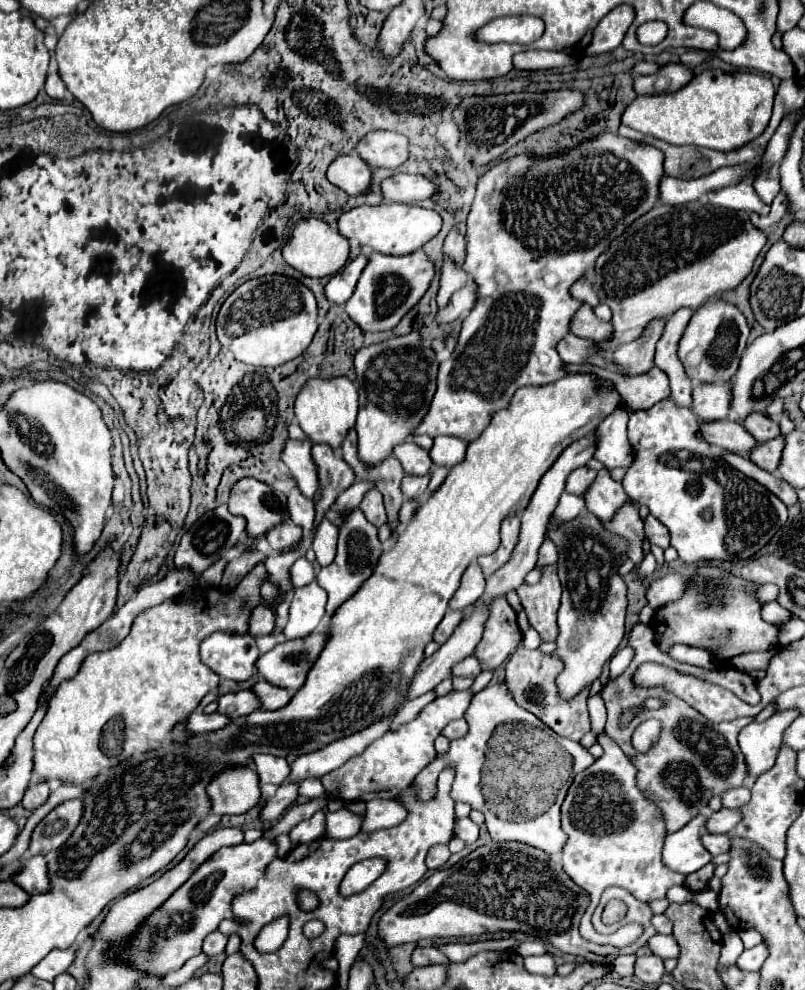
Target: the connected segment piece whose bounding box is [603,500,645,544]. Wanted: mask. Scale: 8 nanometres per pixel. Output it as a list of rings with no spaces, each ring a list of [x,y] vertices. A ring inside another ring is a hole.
[[[627,500],[609,522],[603,522],[603,528],[611,530],[611,534],[627,538],[627,542],[643,544],[645,540],[643,520],[639,518],[639,504],[635,504],[633,500]]]

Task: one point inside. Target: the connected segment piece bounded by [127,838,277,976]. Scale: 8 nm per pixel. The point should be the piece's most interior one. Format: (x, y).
(173, 934)

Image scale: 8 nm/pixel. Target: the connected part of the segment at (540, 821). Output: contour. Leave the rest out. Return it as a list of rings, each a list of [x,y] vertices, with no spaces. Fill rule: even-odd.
[[[505,682],[487,686],[473,696],[465,720],[469,734],[451,742],[449,752],[437,754],[415,778],[415,798],[429,802],[437,794],[439,772],[453,764],[457,774],[451,798],[467,802],[473,810],[485,814],[493,842],[523,842],[553,856],[567,844],[561,828],[561,804],[573,776],[591,764],[591,754],[573,740],[551,732],[535,714],[523,710],[511,698]],[[555,804],[555,812],[549,808]]]

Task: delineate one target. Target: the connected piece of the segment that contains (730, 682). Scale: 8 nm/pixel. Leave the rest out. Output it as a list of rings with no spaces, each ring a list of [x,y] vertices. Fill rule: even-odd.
[[[637,624],[631,630],[629,644],[635,648],[633,662],[629,664],[629,668],[621,676],[611,678],[599,692],[603,702],[605,702],[605,708],[607,708],[605,734],[609,738],[613,738],[613,742],[627,754],[631,764],[637,768],[639,790],[643,790],[643,794],[647,794],[647,800],[651,800],[661,810],[667,834],[673,834],[673,832],[681,830],[691,818],[695,818],[707,806],[711,796],[717,796],[723,790],[741,786],[745,782],[747,768],[745,768],[743,754],[737,746],[737,734],[741,732],[743,726],[751,724],[753,718],[741,718],[741,720],[733,720],[733,722],[709,722],[697,710],[693,710],[689,704],[685,704],[683,700],[679,700],[674,694],[667,692],[660,686],[635,688],[631,684],[633,672],[643,662],[659,662],[665,666],[673,666],[679,672],[695,674],[697,678],[719,684],[723,688],[735,692],[737,698],[741,698],[743,702],[747,702],[751,706],[755,706],[759,702],[759,694],[755,688],[755,680],[747,672],[739,672],[731,666],[725,666],[721,670],[719,668],[717,670],[703,670],[699,666],[683,664],[683,662],[673,660],[669,654],[663,654],[655,644],[655,636],[651,634],[651,626],[647,626],[647,624]],[[645,698],[661,698],[663,706],[659,710],[639,710],[637,718],[625,730],[619,730],[617,718],[621,716],[621,710],[639,708]],[[651,718],[661,722],[661,734],[649,752],[637,752],[631,744],[631,736],[641,722],[651,720]]]

